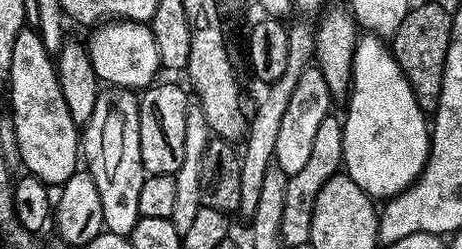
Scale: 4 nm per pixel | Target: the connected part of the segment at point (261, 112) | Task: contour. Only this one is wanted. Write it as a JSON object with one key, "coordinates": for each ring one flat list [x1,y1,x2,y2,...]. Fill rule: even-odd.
{"coordinates":[[303,21,288,26,289,35,288,62,284,74,273,83,267,85,263,80,252,78,249,89,253,97,255,113,251,115,248,122,247,136,243,145,243,152,240,158,241,167,241,201,239,203,238,214,243,218,250,219,255,213,258,204,258,196,261,195,262,180,265,179,265,171,272,164,278,128,281,127,281,118,285,115,285,110,289,107,290,96,297,87,297,82,301,79,301,72,307,69,314,60,315,55,315,32,314,26]]}

